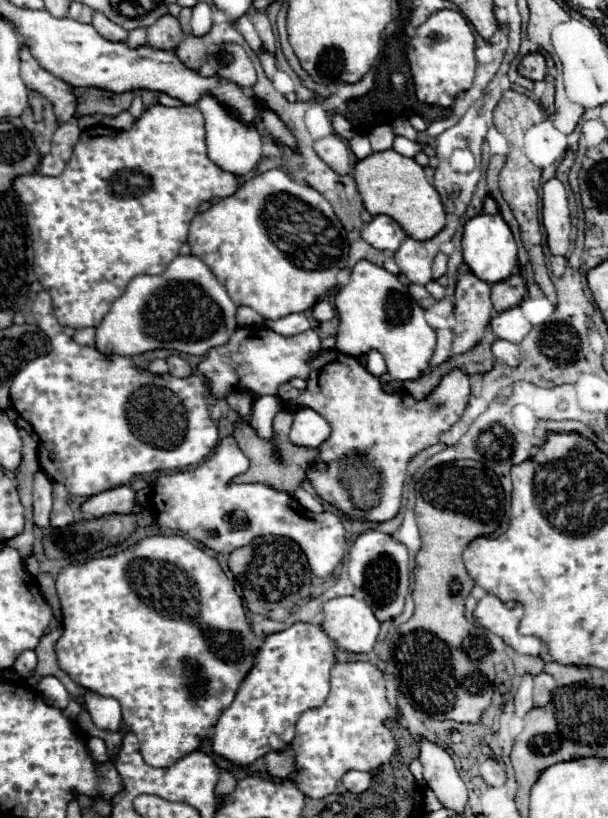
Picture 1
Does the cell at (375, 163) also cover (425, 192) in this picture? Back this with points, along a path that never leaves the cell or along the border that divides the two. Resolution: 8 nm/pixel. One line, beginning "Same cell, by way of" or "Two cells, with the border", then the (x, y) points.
Same cell, by way of (398, 182)

